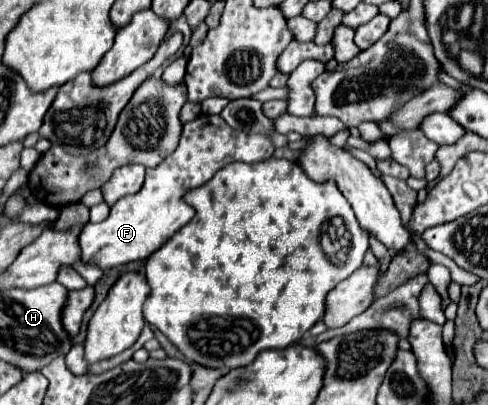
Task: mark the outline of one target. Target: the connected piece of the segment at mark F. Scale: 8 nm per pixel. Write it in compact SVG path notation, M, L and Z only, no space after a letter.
M197 116L193 122L183 126L177 150L159 166L147 170L143 188L137 194L125 196L115 206L111 206L107 220L99 224L85 224L81 232L83 260L93 262L99 268L111 268L147 258L195 216L195 210L183 200L185 190L203 186L217 170L225 168L227 164L253 164L267 160L273 156L273 150L273 142L267 134L247 134L233 130L221 116Z

